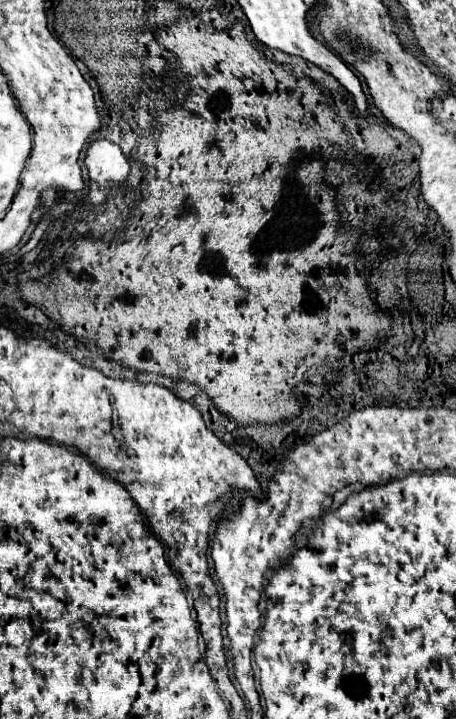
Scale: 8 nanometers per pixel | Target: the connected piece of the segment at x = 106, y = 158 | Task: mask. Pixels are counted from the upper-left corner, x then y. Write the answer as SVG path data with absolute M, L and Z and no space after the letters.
M98 139L90 145L86 159L88 175L92 183L98 185L98 190L88 192L88 204L100 205L106 201L108 189L112 183L122 183L130 173L130 163L120 151L118 145L108 139Z

